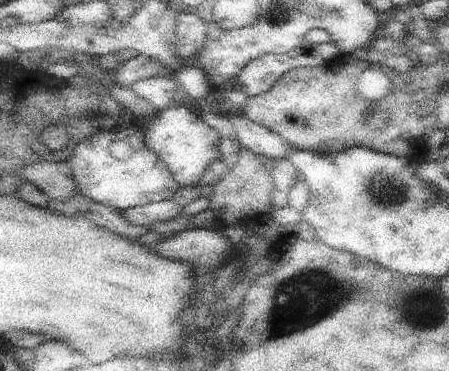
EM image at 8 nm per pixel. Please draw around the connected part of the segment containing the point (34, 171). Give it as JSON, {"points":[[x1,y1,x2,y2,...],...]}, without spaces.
{"points":[[33,162,23,169,20,178,39,187,50,201,64,203,78,193,69,162]]}

